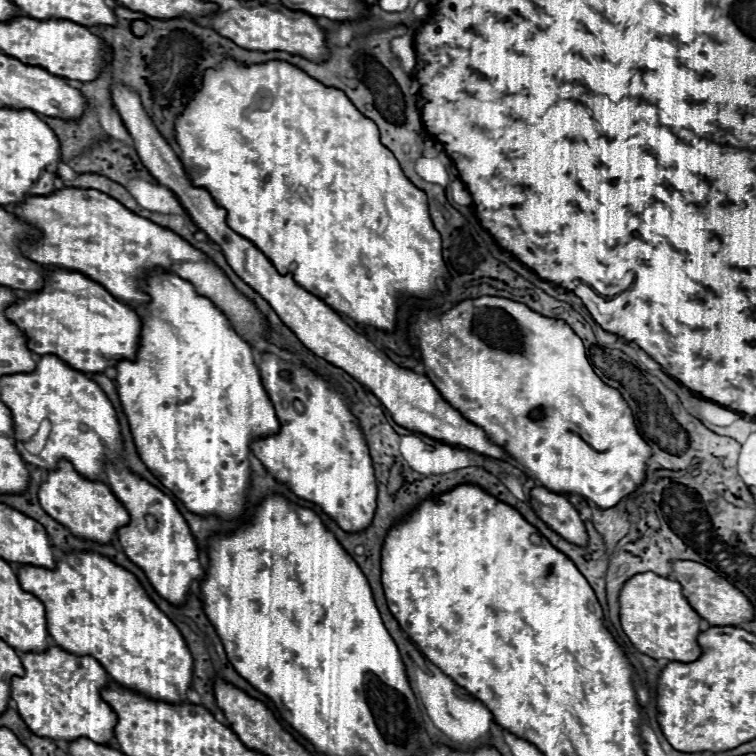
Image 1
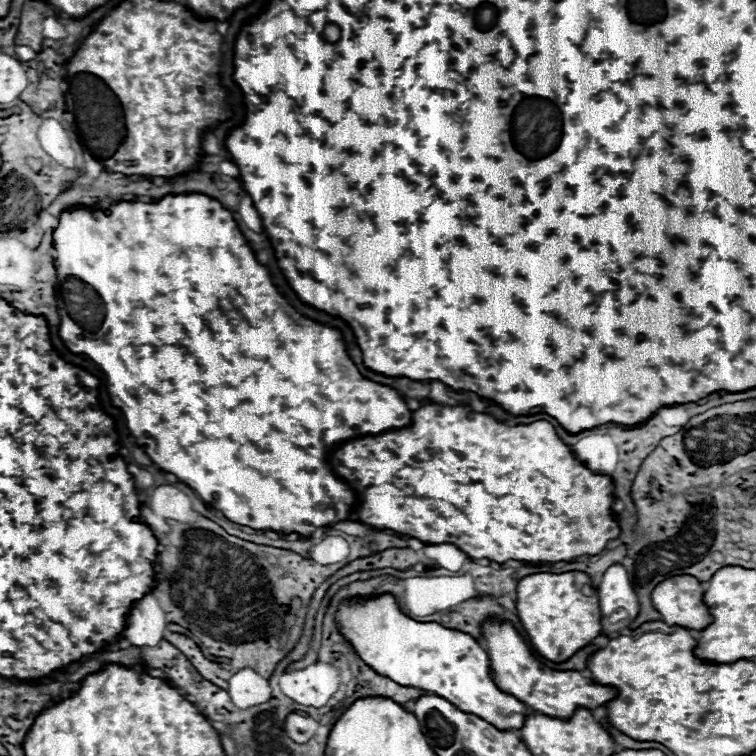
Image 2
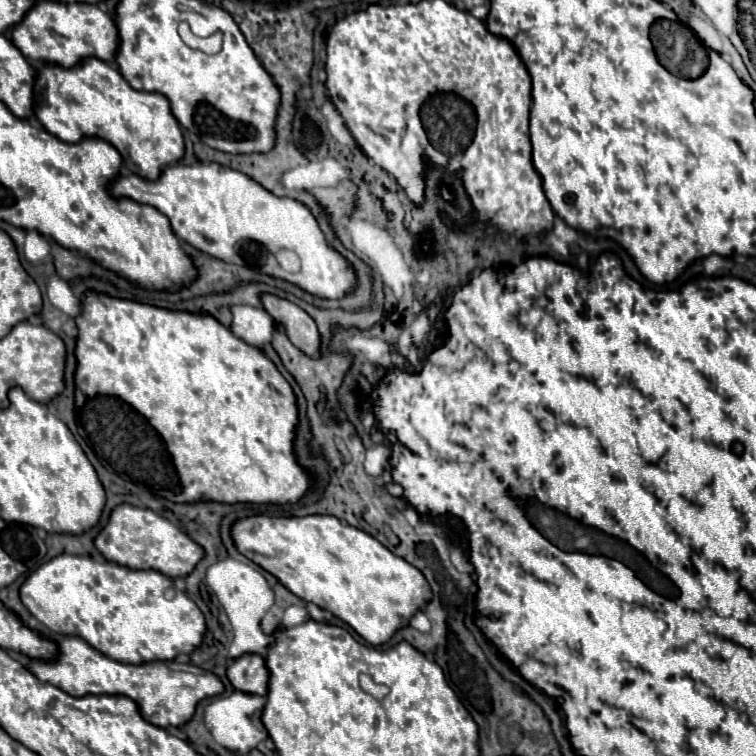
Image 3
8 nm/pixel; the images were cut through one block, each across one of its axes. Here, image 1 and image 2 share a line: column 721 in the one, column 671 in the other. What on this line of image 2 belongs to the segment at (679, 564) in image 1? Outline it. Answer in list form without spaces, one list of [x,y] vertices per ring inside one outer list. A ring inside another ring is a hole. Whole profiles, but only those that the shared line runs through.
[[[670,576],[652,590],[652,604],[670,626],[702,630],[712,622],[708,606],[702,602],[704,584],[690,576]]]

